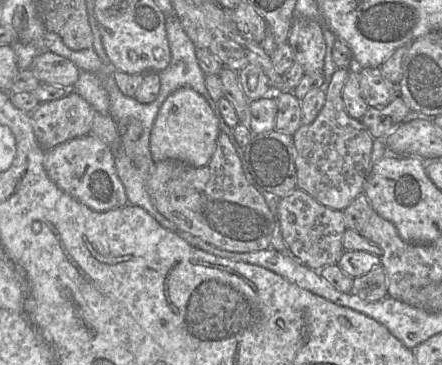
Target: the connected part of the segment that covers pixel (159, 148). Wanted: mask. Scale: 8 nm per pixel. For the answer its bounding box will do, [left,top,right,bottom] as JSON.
[150,87,221,167]

